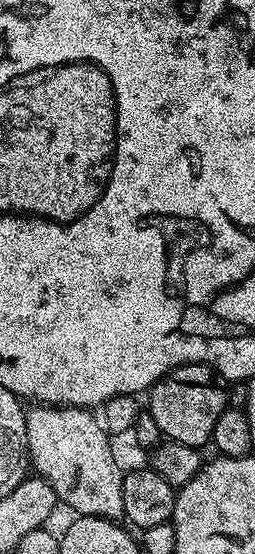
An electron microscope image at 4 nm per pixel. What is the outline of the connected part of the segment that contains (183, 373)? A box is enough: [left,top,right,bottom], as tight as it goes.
[148,365,228,447]

